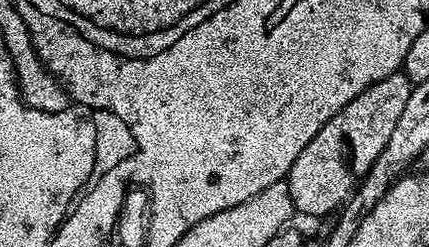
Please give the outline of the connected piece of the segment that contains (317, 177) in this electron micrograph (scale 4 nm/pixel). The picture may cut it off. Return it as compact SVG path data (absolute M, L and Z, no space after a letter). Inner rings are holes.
M404 71L392 72L387 74L387 78L379 78L379 82L367 86L359 98L351 98L351 102L347 102L347 106L343 106L343 110L339 110L339 114L335 114L335 118L331 118L331 122L327 122L327 126L323 126L319 134L307 142L307 146L303 146L303 154L295 158L295 166L291 166L287 177L291 202L300 215L302 212L305 216L332 217L349 201L367 170L371 170L375 158L383 154L383 146L387 146L387 138L391 138L399 117L403 115L403 109L407 107L407 98L411 98L413 86L413 81L405 77Z

